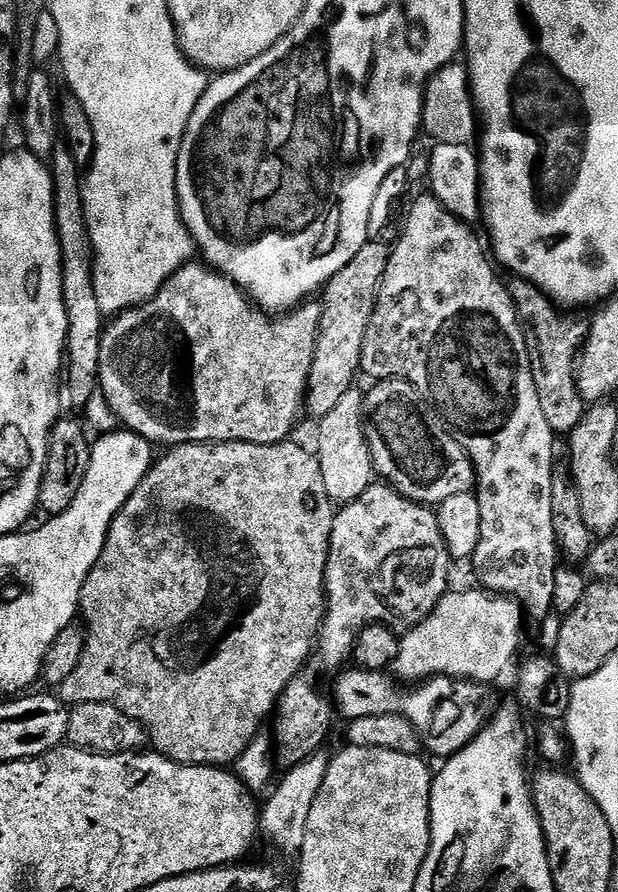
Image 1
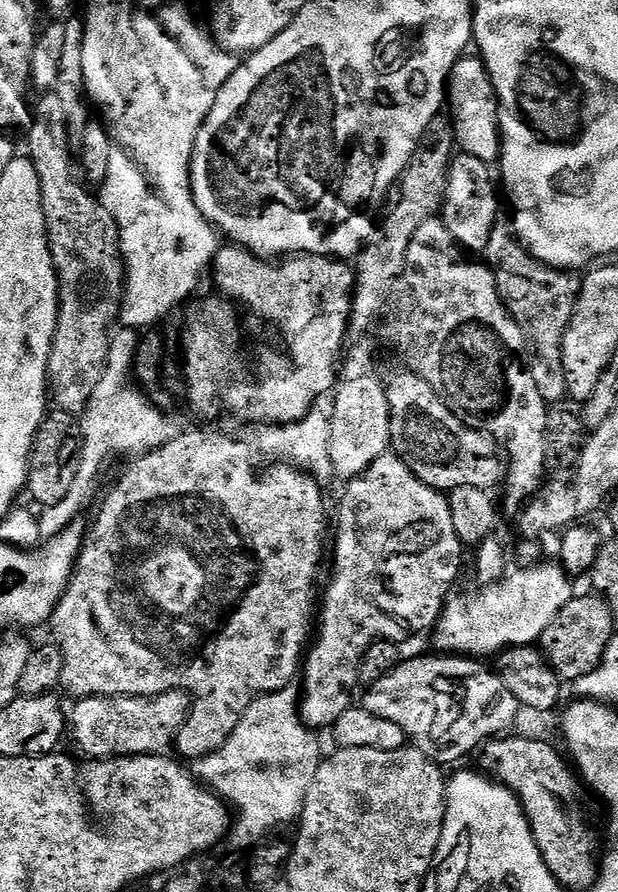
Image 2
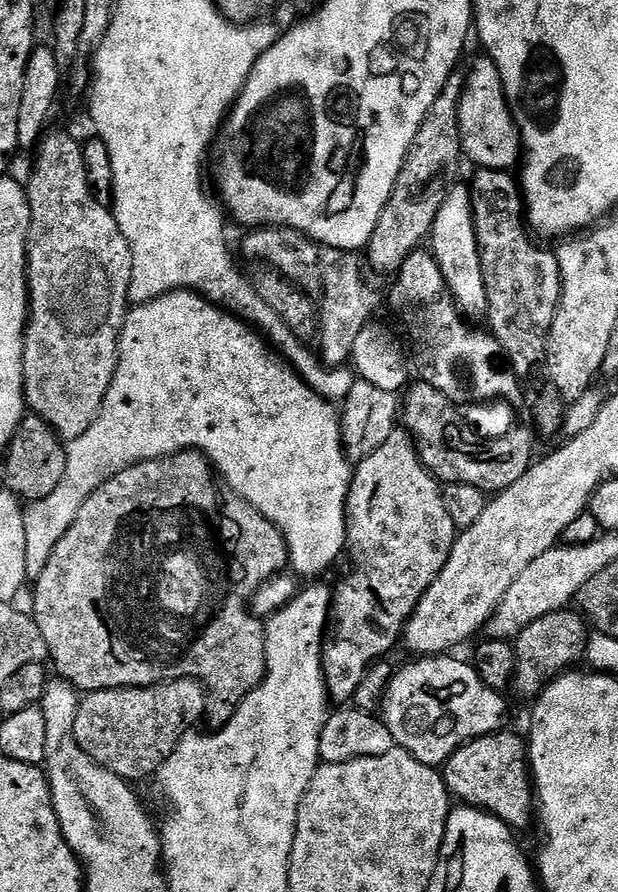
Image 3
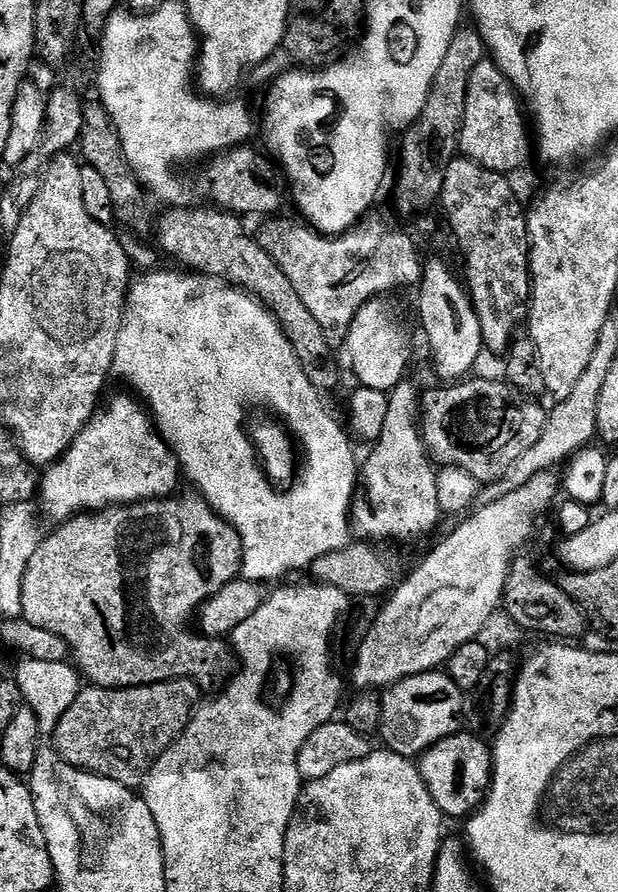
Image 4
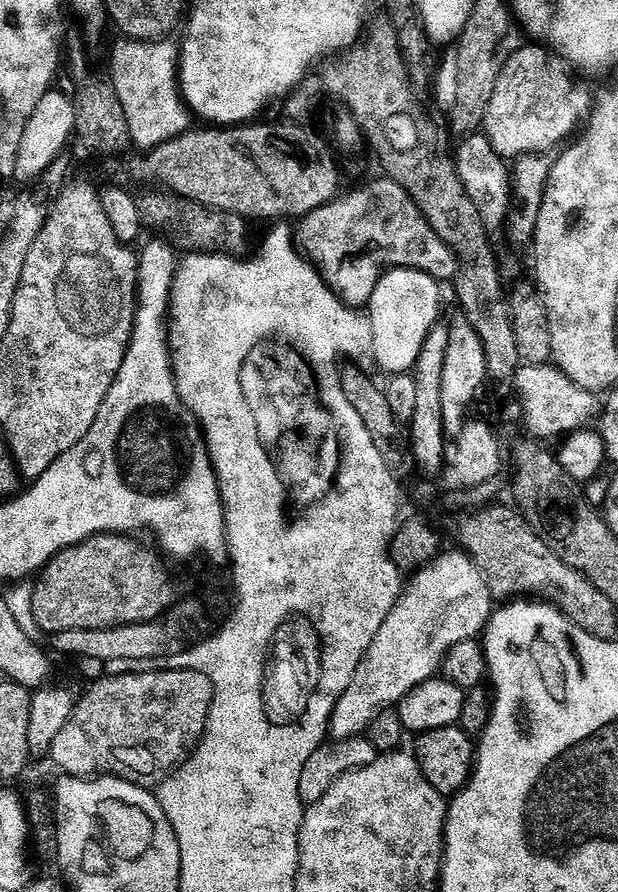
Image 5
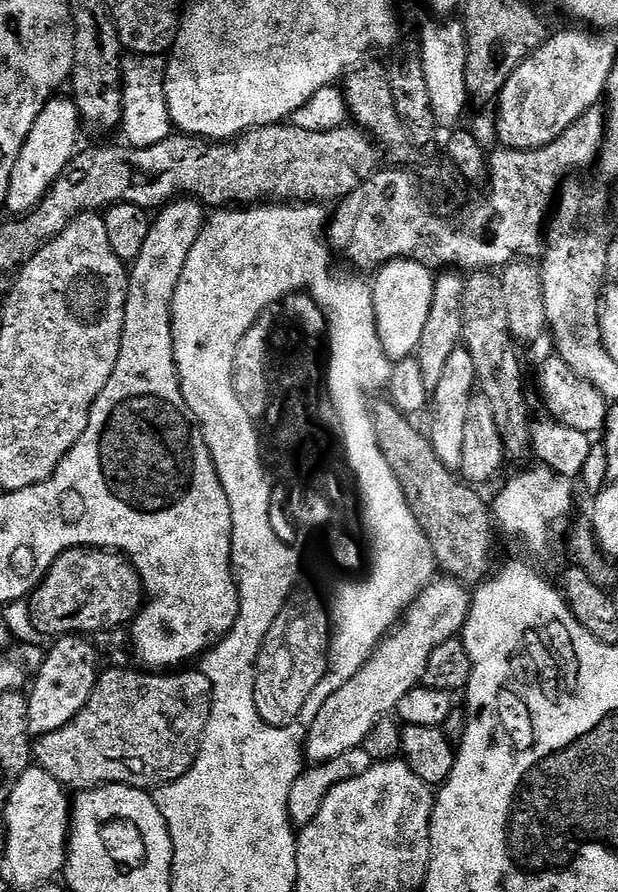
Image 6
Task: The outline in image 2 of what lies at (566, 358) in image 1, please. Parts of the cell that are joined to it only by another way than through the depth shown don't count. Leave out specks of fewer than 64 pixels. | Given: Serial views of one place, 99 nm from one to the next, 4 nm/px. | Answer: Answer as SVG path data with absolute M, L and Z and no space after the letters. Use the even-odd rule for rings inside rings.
M504 218L497 219L490 234L490 242L482 256L492 269L496 289L506 310L514 318L514 322L522 330L525 341L530 345L528 373L534 378L534 386L538 386L538 394L542 394L545 404L559 405L559 400L565 399L568 390L560 343L570 326L580 297L581 277L551 268L533 259L516 239L513 225L509 221L507 224Z

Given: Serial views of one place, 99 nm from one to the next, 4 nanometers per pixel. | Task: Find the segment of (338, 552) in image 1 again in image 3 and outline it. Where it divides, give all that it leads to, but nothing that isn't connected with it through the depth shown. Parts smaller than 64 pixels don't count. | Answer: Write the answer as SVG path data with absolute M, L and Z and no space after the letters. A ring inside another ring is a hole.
M394 431L382 446L355 465L352 485L348 487L346 545L347 555L352 555L352 573L340 585L335 585L324 637L324 681L333 705L344 706L352 702L368 668L387 657L387 652L396 643L401 643L408 619L438 574L442 574L442 566L446 566L450 558L457 535L456 523L446 510L441 485L420 461L416 443L407 431Z

